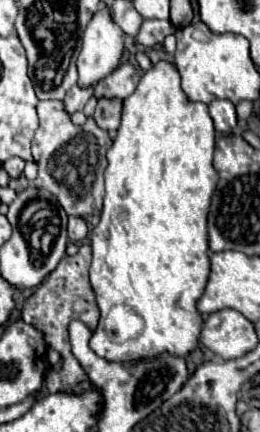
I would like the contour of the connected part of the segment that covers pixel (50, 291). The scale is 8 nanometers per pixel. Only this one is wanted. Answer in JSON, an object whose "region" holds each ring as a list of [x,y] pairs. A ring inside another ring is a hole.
{"region":[[[81,245],[77,255],[73,255],[73,257],[65,255],[61,259],[59,267],[55,271],[51,271],[51,275],[47,275],[47,279],[43,279],[43,283],[25,301],[25,307],[23,307],[23,321],[33,325],[37,331],[41,331],[47,347],[55,349],[63,357],[63,369],[59,373],[61,383],[47,383],[49,393],[55,393],[61,389],[81,391],[81,389],[89,387],[87,375],[85,375],[83,367],[79,365],[79,361],[75,359],[75,355],[71,353],[71,345],[69,345],[69,337],[67,337],[67,325],[73,319],[83,321],[87,327],[97,327],[97,321],[99,321],[99,309],[95,303],[93,289],[89,285],[89,265],[91,265],[91,247]]]}

